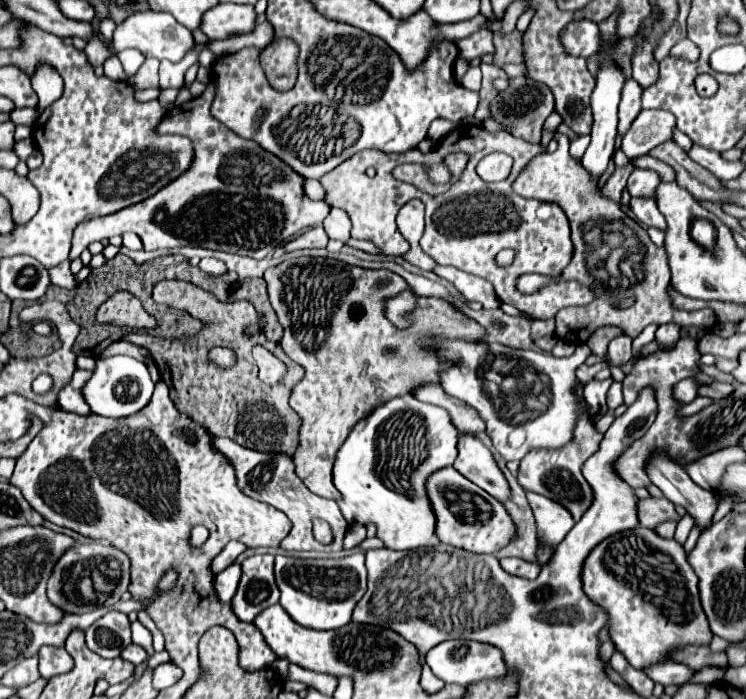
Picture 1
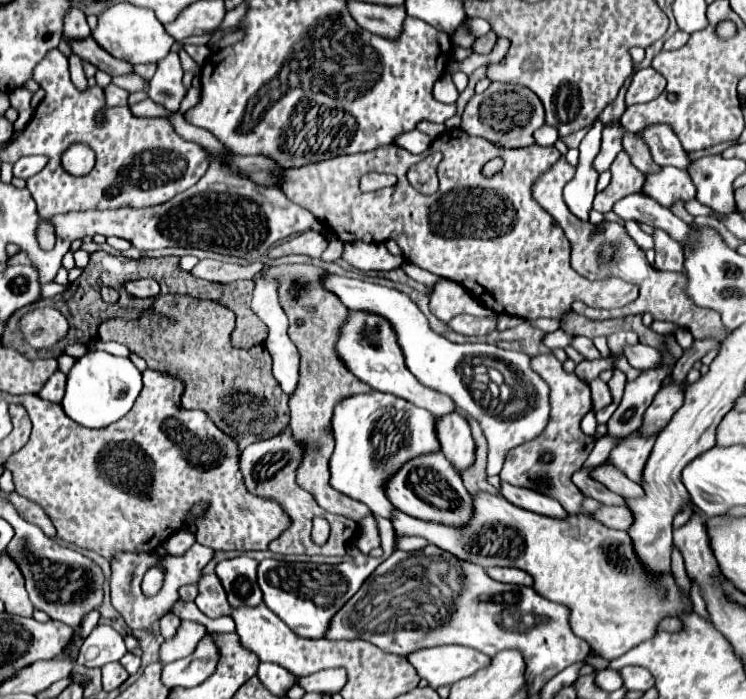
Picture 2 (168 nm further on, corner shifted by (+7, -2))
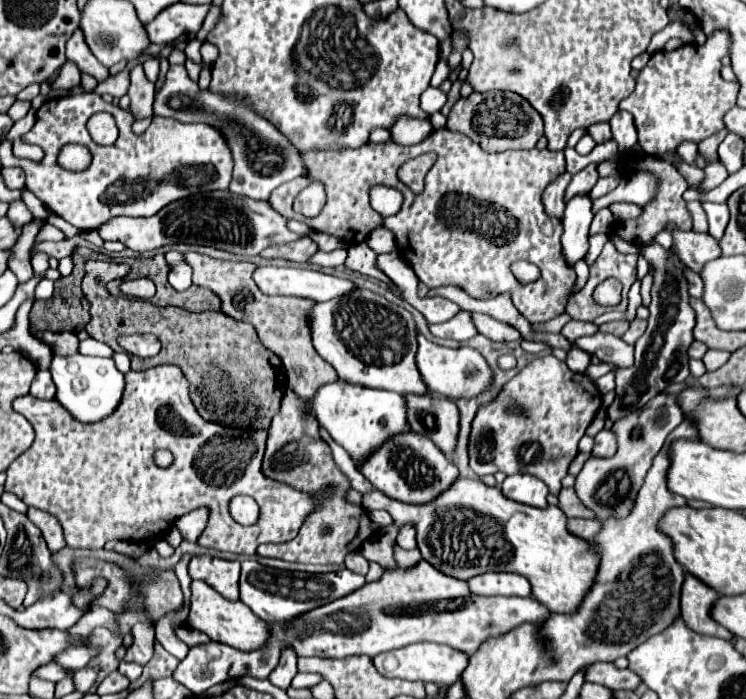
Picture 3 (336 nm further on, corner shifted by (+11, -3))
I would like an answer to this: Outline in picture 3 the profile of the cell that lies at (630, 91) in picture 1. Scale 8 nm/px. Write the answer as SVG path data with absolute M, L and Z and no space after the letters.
M587 165L583 171L579 171L577 175L573 175L571 183L565 189L565 203L569 199L573 199L575 195L583 195L589 193L593 189L593 185L597 183L599 175L597 175L597 165Z

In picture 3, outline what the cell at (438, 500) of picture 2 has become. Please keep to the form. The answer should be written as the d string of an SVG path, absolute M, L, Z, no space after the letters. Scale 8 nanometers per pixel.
M415 431L389 437L377 447L377 451L373 451L373 455L361 461L357 469L373 483L375 489L383 491L385 495L393 495L393 499L401 499L403 503L429 503L429 499L435 499L439 491L445 491L445 487L459 477L459 469L453 465L453 461L449 461L429 437Z

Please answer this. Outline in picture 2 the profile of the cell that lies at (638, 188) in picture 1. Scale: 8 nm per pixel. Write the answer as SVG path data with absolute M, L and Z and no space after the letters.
M643 192L621 198L619 202L615 202L613 212L623 220L639 220L649 226L661 228L677 242L685 242L689 236L689 226L683 220L679 220L669 208L661 206L657 200L645 196Z

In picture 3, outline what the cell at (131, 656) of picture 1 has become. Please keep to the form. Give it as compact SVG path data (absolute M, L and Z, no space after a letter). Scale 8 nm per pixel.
M121 661L121 665L119 665L119 673L121 673L121 675L125 675L125 677L129 677L131 681L139 679L139 677L141 677L141 671L143 671L143 667L141 667L141 665L137 665L137 663Z

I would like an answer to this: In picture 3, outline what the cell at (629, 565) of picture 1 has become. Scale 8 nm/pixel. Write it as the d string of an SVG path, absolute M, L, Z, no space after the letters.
M459 477L447 491L423 505L403 503L373 489L363 495L363 507L385 509L393 517L393 525L383 527L361 547L361 555L383 569L397 567L391 547L401 525L413 523L423 559L443 575L467 581L487 571L519 573L531 583L535 599L553 613L573 613L597 573L597 555L591 551L591 543L567 531L567 517L559 507L539 509L511 501L499 487L489 487L479 479Z

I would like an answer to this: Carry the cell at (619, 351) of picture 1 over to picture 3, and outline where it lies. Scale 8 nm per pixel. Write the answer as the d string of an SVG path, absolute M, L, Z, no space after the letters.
M633 319L629 331L623 335L623 341L627 341L627 343L633 345L633 343L645 333L645 327L647 327L647 321L643 321L643 319Z

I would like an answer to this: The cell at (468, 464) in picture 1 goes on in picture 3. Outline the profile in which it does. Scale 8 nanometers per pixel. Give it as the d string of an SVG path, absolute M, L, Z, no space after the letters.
M403 395L407 405L407 423L413 431L429 437L447 457L451 457L459 433L459 409L447 397Z

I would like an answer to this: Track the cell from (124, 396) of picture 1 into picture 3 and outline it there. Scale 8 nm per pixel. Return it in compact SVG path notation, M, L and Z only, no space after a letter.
M53 355L49 365L53 383L57 385L57 401L83 423L93 423L113 413L113 407L121 401L123 395L123 373L117 371L115 363L105 357L85 357L85 355Z

